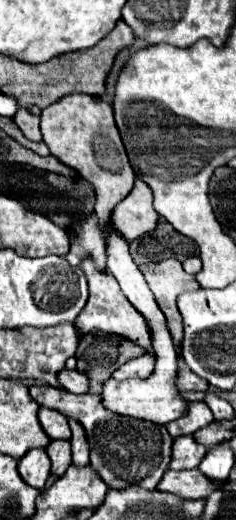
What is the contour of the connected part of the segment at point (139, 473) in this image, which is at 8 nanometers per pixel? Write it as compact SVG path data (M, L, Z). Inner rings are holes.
M34 384L30 386L30 396L40 406L56 408L56 412L64 414L66 418L74 418L84 426L90 444L90 466L108 488L122 490L134 484L140 484L147 490L156 488L158 480L168 468L172 448L172 436L166 432L164 426L146 420L118 416L102 406L100 394L72 394L62 388Z

